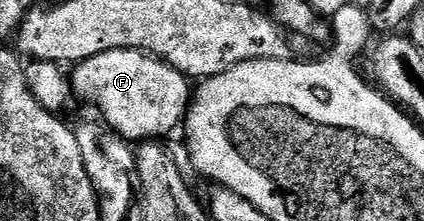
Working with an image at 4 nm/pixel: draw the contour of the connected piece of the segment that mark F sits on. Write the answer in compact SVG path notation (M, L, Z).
M112 49L96 57L88 57L73 68L72 91L75 96L87 99L98 106L101 122L105 123L115 135L127 141L162 141L165 135L179 130L186 116L192 98L192 83L185 75L172 69L166 62L146 54L145 51L132 49Z

